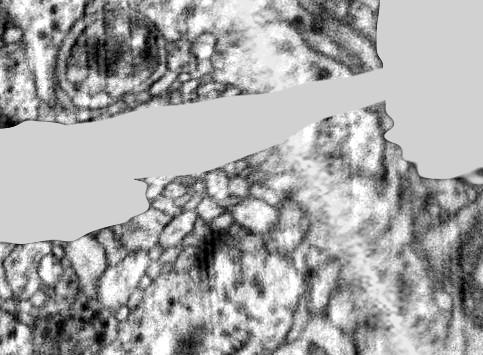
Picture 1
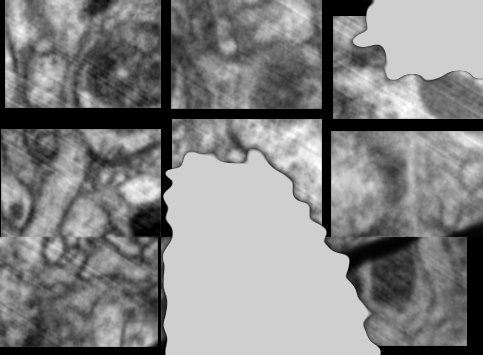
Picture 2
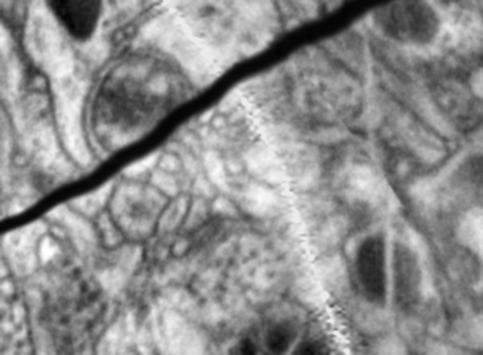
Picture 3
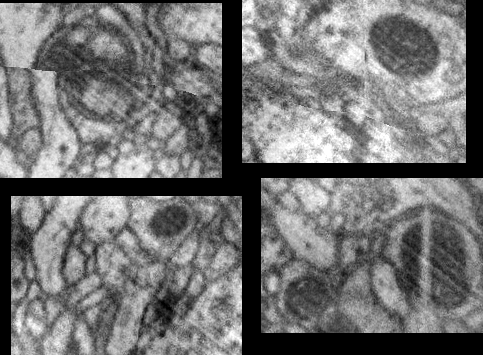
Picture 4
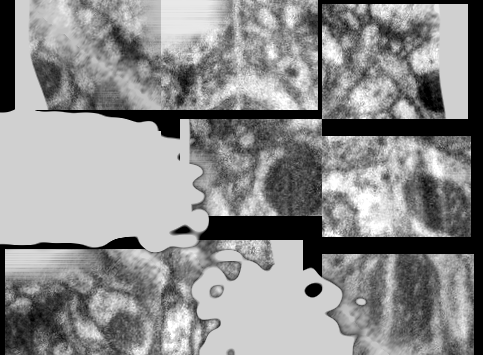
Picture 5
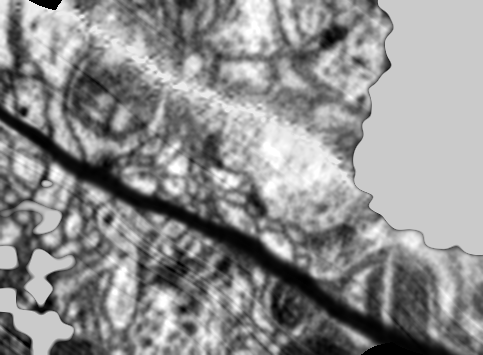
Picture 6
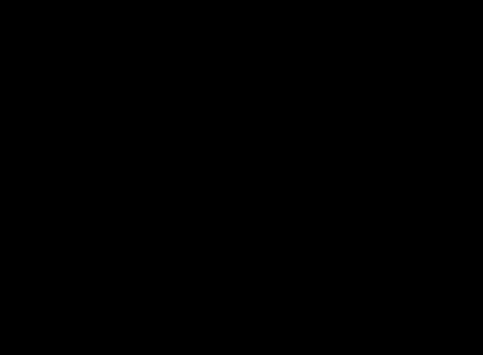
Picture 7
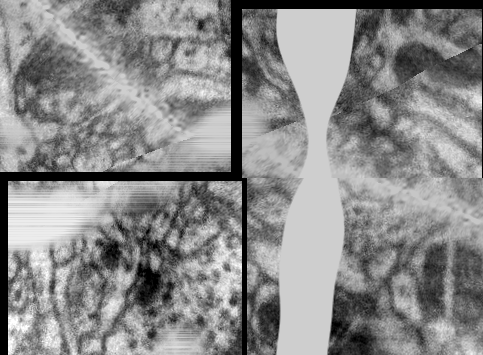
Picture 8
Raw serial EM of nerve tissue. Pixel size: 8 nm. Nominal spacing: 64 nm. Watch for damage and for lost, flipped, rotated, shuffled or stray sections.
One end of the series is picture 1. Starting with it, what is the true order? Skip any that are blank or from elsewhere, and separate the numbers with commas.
1, 3, 8, 4, 6, 2, 5

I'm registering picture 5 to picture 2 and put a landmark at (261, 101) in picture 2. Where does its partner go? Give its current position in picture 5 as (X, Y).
(277, 193)

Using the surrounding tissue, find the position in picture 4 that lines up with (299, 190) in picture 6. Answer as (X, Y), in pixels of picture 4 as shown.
(298, 153)

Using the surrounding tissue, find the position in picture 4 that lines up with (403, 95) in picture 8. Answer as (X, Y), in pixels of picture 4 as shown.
(349, 80)

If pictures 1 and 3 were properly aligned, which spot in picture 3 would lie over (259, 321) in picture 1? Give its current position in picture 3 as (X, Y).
(255, 289)

